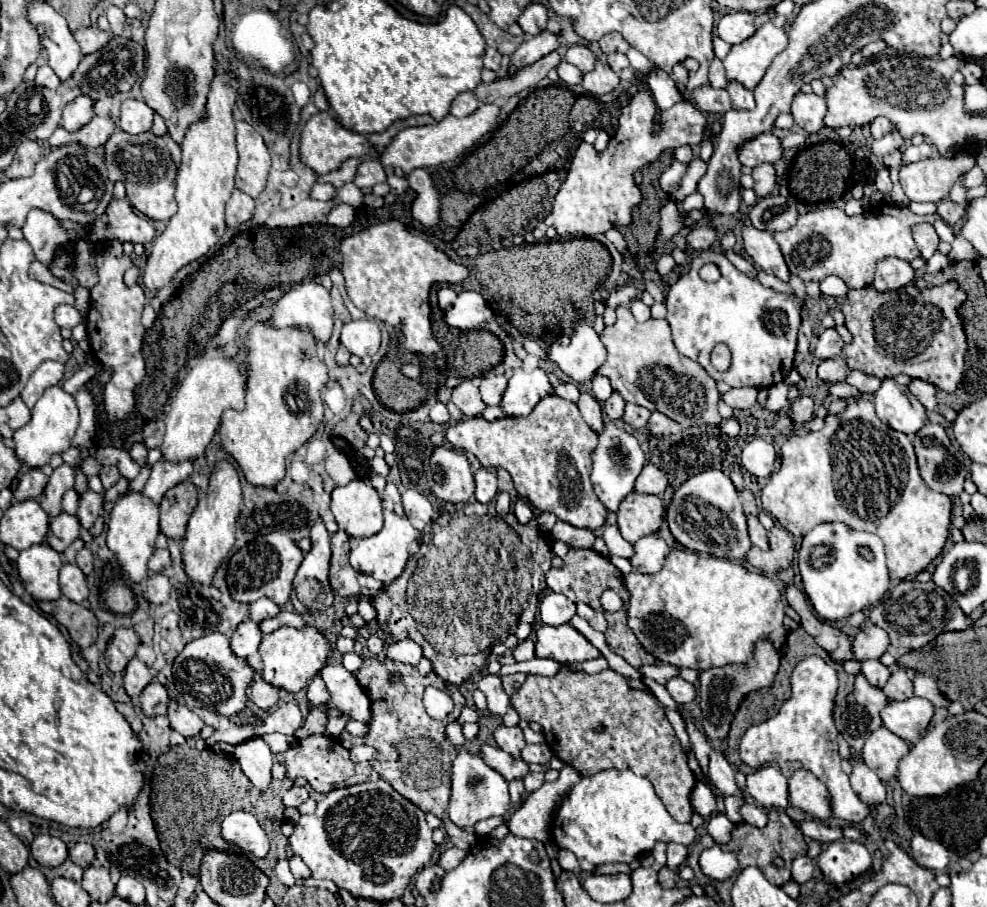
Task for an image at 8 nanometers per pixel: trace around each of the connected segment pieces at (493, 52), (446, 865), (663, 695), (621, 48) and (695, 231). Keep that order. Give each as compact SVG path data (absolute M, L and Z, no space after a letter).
M486 48L484 52L484 68L498 72L500 70L500 52L496 48Z
M450 848L450 850L444 850L442 852L442 856L440 856L440 866L448 872L448 870L454 870L462 860L466 858L466 852L464 850L460 850L460 848Z
M642 678L642 680L644 680L644 684L654 692L654 696L656 696L662 704L672 704L672 698L670 698L670 694L666 692L664 686L660 686L658 682L654 682L652 678Z
M610 32L610 34L602 36L598 44L600 44L600 50L602 50L604 54L612 54L612 52L622 52L622 54L626 54L626 52L630 50L630 44L628 44L618 32Z
M696 226L692 228L692 232L688 234L688 250L686 252L680 252L682 254L682 260L692 254L692 252L698 252L698 250L706 250L712 246L712 242L716 240L716 232L712 226Z

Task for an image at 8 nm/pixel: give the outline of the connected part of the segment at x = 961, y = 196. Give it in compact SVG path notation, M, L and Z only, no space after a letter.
M964 174L958 178L958 182L952 186L950 190L950 200L952 202L958 202L958 204L964 204L966 202L966 188L964 188Z

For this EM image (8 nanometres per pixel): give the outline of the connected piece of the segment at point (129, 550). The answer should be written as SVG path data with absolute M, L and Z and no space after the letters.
M128 492L124 494L112 508L110 512L110 522L108 522L108 538L106 544L108 548L116 554L120 566L128 574L132 582L140 582L148 574L148 560L154 552L154 542L158 536L158 506L150 500L144 498L140 492Z

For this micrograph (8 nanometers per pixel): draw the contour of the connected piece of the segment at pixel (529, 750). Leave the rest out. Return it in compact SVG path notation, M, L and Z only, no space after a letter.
M528 744L528 746L524 746L520 756L528 764L532 764L532 762L544 764L544 762L548 762L552 758L552 752L550 752L550 748L546 744Z

